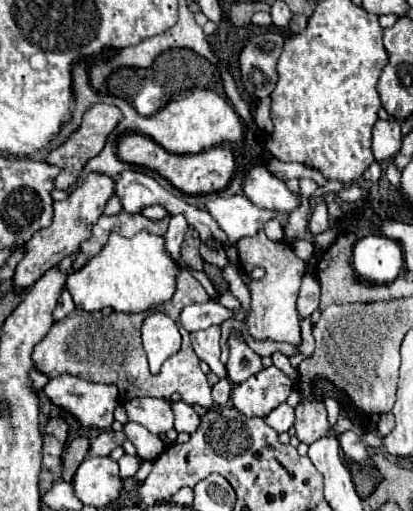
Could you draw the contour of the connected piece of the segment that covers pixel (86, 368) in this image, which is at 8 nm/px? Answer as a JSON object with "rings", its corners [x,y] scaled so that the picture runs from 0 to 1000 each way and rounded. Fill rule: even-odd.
{"rings":[[[177,607],[153,626],[138,626],[119,654],[85,677],[80,708],[85,720],[109,728],[119,740],[143,732],[177,732],[215,748],[254,748],[278,751],[288,759],[288,787],[308,787],[322,775],[375,775],[375,779],[409,779],[419,767],[433,767],[438,779],[462,791],[487,791],[506,802],[530,802],[535,795],[516,791],[511,783],[511,755],[492,724],[482,720],[482,701],[462,677],[458,650],[433,638],[443,658],[438,685],[424,697],[409,697],[385,732],[366,732],[356,720],[351,681],[341,673],[341,630],[356,622],[361,611],[346,614],[288,614],[274,611],[269,618],[249,618],[245,611],[206,611]]]}

